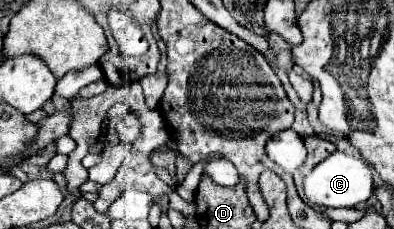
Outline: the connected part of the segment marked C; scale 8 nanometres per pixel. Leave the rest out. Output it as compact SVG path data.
M334 151L304 177L304 195L312 207L354 207L374 193L374 169L364 159Z

